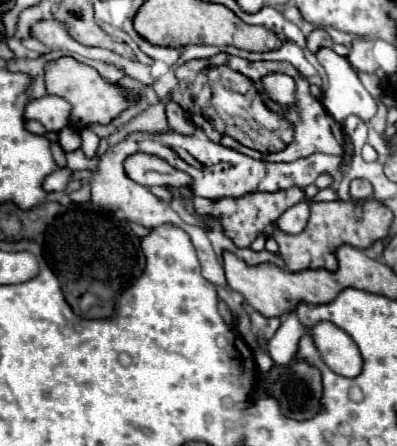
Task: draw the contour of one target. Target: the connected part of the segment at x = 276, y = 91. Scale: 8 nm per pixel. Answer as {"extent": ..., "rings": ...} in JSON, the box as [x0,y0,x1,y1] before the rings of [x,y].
{"extent":[261,73,295,105],"rings":[[[271,73],[261,79],[261,85],[271,101],[279,105],[293,105],[295,99],[295,81],[287,73]]]}

